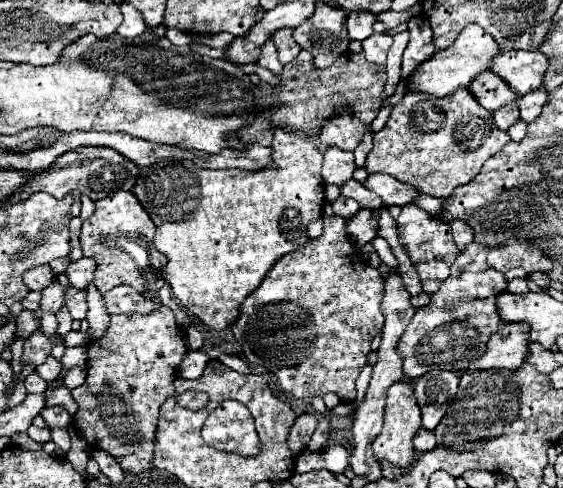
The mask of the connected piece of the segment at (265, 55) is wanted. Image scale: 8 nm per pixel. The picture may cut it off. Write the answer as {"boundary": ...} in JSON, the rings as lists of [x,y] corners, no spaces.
{"boundary":[[[268,40],[262,48],[260,48],[260,56],[258,56],[258,64],[268,68],[270,72],[274,74],[280,74],[282,72],[282,64],[278,60],[278,54],[276,54],[276,48],[274,48],[274,42]]]}

